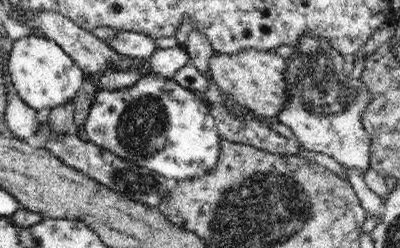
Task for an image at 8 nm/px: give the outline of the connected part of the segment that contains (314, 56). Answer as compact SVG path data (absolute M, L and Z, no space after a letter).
M303 38L294 47L297 52L289 59L287 72L289 81L293 83L291 102L274 120L291 128L303 149L323 152L345 168L356 168L364 176L370 167L372 142L362 125L361 114L369 103L369 92L360 78L350 78L345 74L343 68L348 59L330 48L324 40Z

